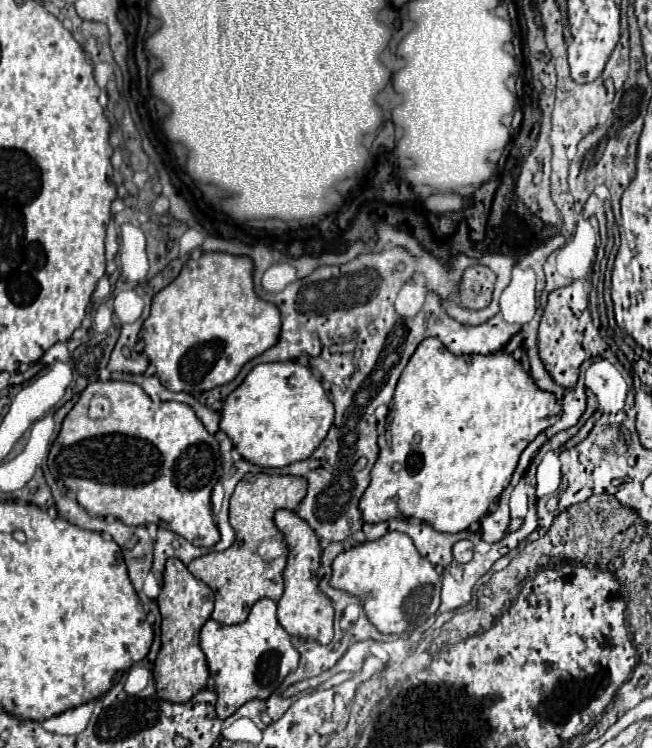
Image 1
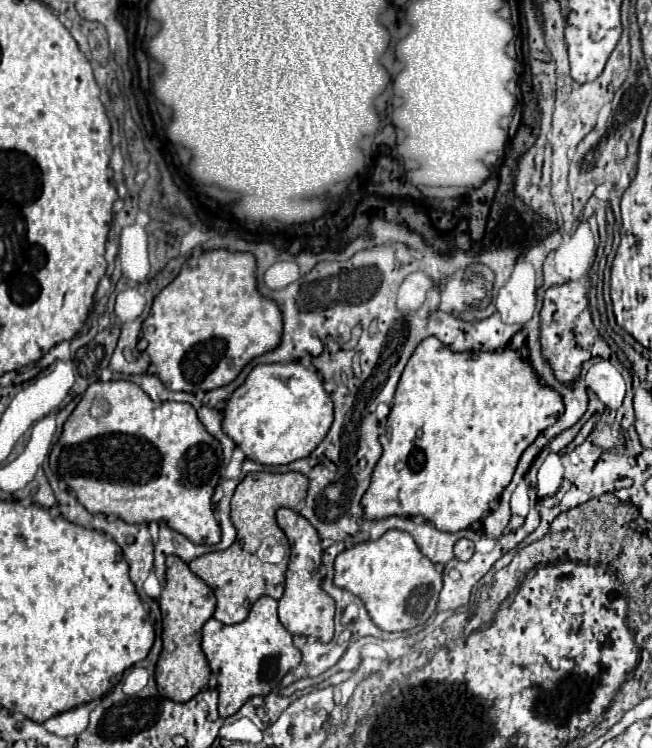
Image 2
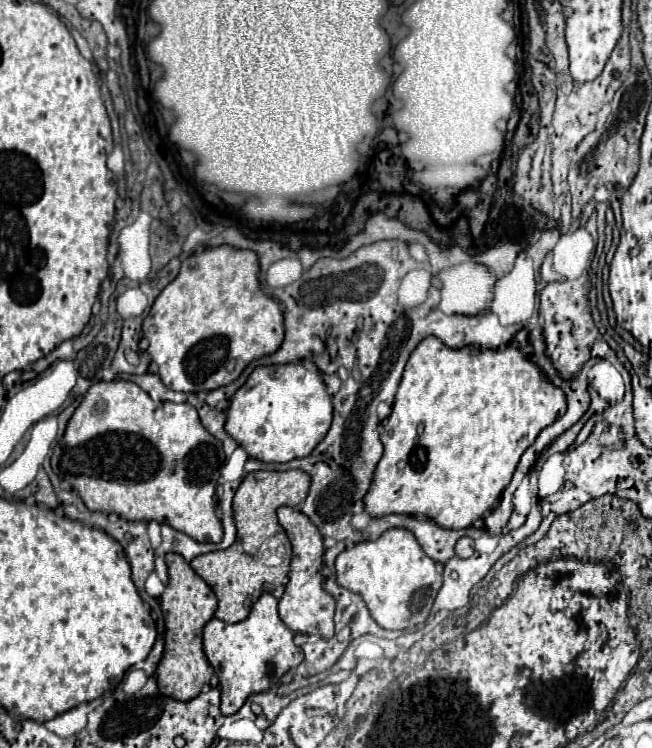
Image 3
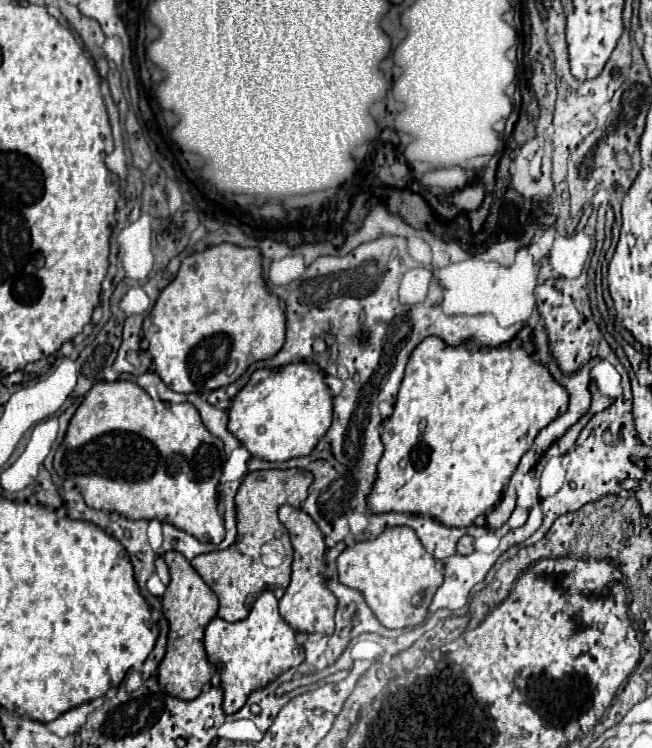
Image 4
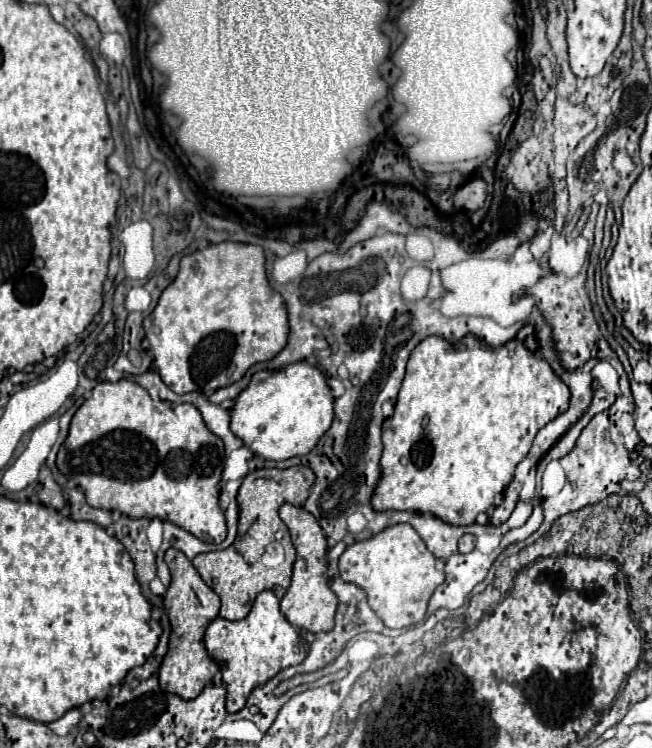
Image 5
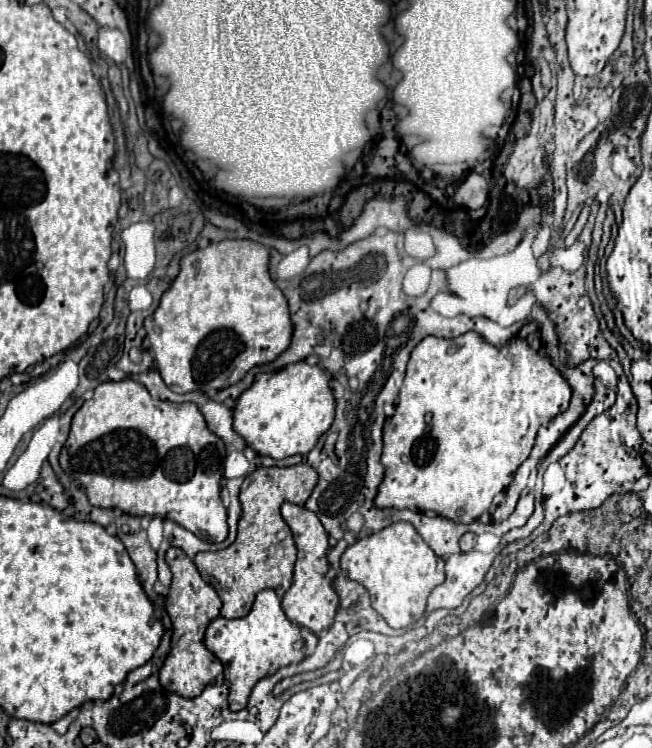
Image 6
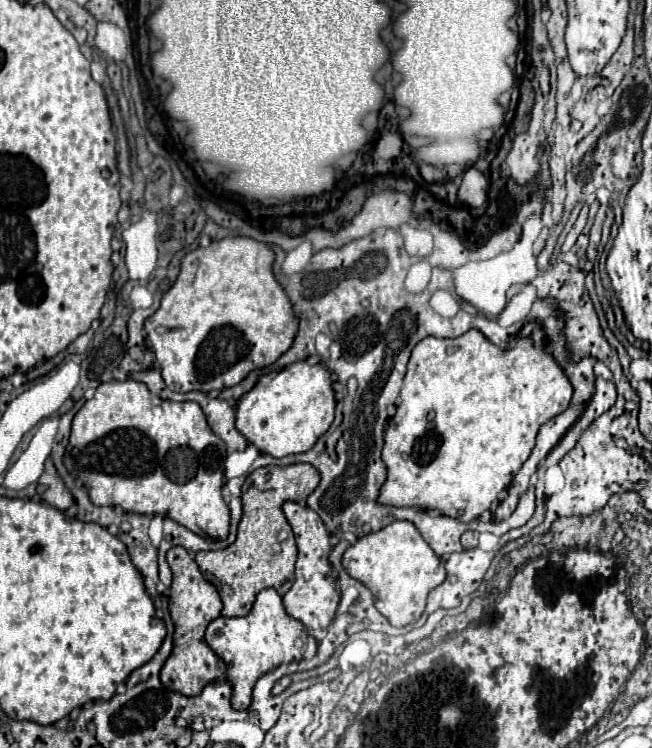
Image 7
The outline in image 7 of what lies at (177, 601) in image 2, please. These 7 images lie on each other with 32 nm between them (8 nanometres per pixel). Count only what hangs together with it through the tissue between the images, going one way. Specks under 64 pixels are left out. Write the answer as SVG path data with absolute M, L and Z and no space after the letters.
M180 546L170 548L166 560L174 574L168 596L168 610L174 620L174 642L172 642L172 654L168 656L168 660L160 670L160 680L168 690L174 690L184 696L198 696L206 684L214 682L218 676L226 672L226 664L204 642L206 626L220 616L222 600L216 588L202 578L198 564L188 552L184 552L184 548Z

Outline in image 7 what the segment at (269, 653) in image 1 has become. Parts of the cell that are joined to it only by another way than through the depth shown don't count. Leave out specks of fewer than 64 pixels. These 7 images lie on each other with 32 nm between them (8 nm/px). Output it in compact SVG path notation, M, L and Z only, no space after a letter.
M266 588L256 596L248 616L242 618L216 618L206 628L206 644L226 662L226 676L232 686L232 708L248 710L252 688L260 676L272 672L280 664L300 662L306 650L304 626L290 618L282 606L282 598L274 588Z

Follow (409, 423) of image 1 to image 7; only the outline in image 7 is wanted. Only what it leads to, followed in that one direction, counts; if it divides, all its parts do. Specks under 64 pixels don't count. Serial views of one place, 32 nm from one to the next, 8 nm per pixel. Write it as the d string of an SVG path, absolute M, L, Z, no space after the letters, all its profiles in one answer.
M468 330L466 334L462 334L458 338L452 338L452 340L442 340L442 338L434 338L434 336L424 338L412 350L412 356L410 356L410 362L408 362L408 372L404 376L404 384L402 384L402 390L400 390L400 404L396 408L396 414L388 420L388 426L386 426L386 432L384 432L382 462L386 464L388 476L386 476L386 482L380 488L378 504L398 506L398 508L418 506L418 508L424 508L424 510L438 510L440 514L456 518L460 522L470 522L470 520L478 518L484 510L488 510L492 506L496 496L510 486L514 474L528 460L528 456L530 456L530 452L536 444L536 434L538 434L540 426L544 422L548 422L550 418L558 416L560 412L564 412L570 404L570 398L572 398L572 384L568 384L568 378L564 376L562 368L552 360L552 356L544 348L534 348L530 338L516 336L506 348L500 348L500 346L492 344L480 330Z

